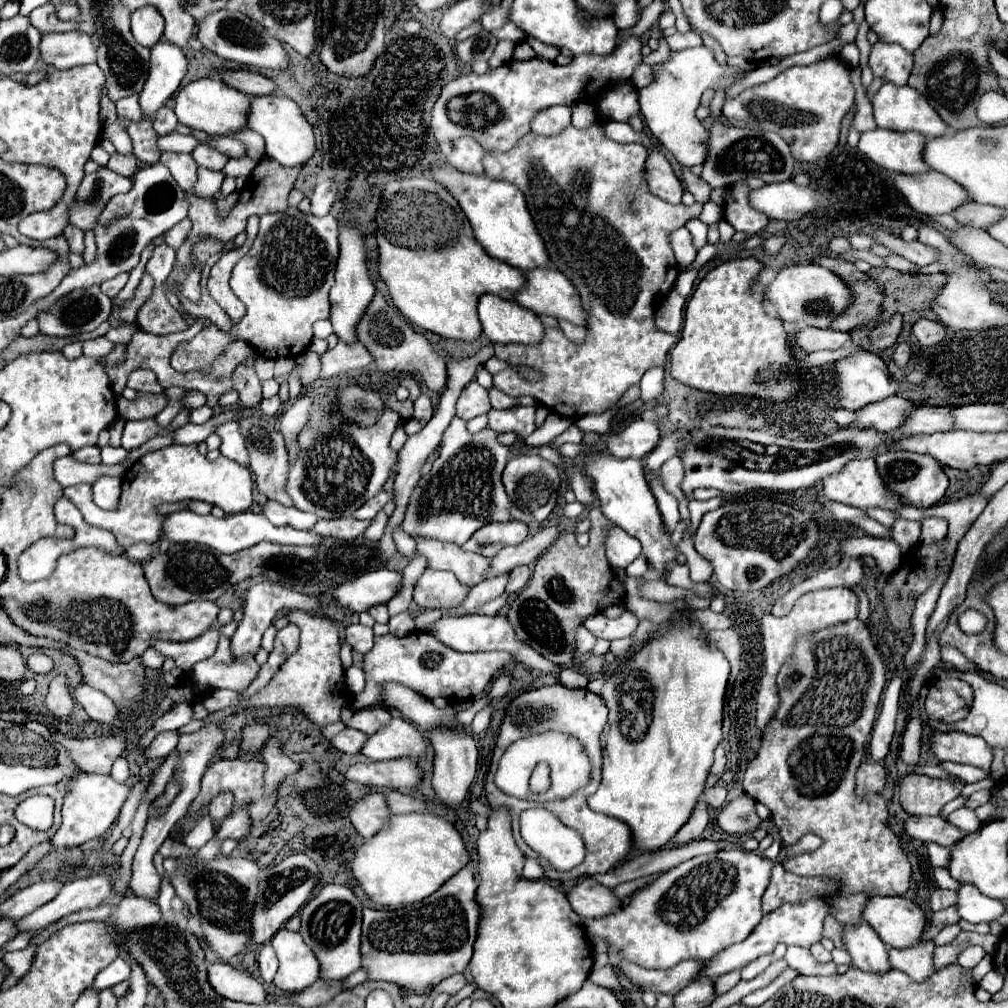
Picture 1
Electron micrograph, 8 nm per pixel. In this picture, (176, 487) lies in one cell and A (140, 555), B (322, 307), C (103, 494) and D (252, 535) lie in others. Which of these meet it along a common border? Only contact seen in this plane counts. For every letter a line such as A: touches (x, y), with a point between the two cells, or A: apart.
A: touches (138, 543)
B: apart
C: touches (101, 506)
D: touches (240, 512)

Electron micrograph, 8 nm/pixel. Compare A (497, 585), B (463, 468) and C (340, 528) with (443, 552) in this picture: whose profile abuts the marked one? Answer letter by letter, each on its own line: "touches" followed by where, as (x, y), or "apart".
A: touches (478, 583)
B: touches (438, 540)
C: apart

